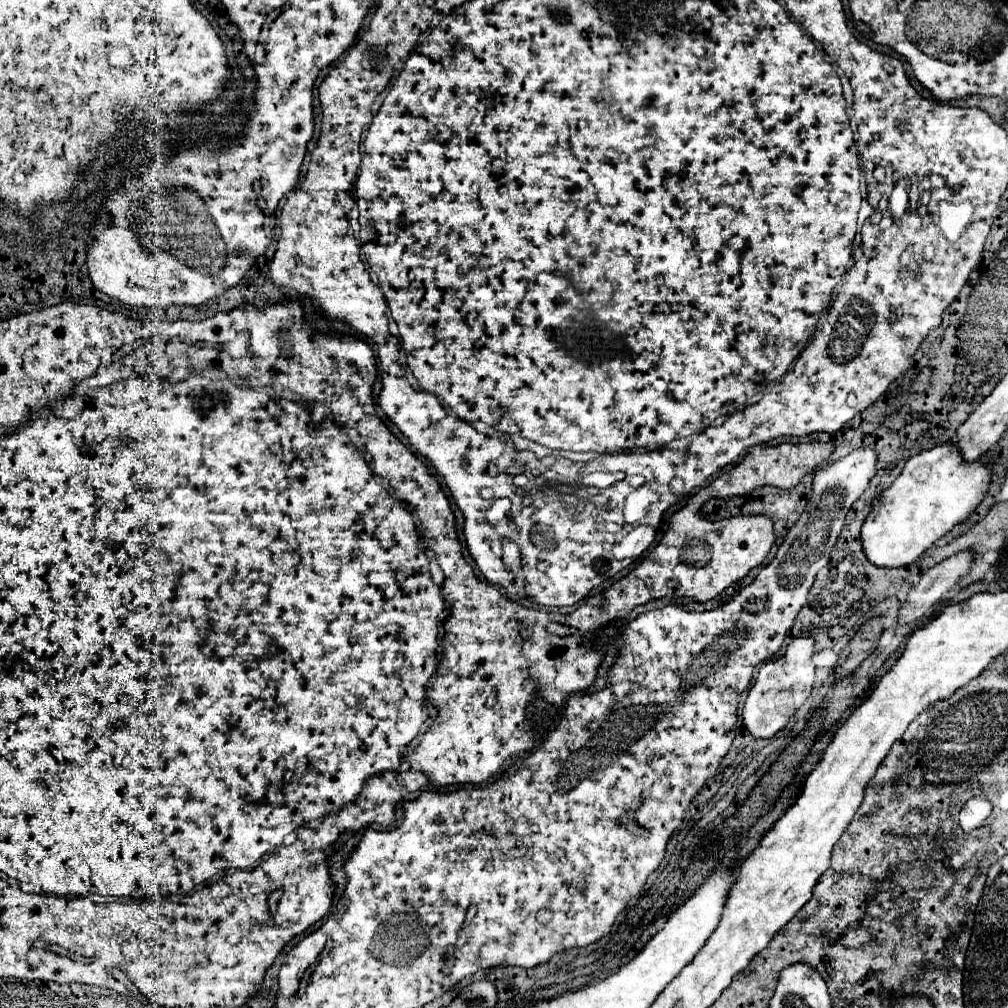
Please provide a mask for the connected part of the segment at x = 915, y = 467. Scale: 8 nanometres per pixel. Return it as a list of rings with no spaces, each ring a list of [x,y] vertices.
[[[950,443],[914,455],[908,459],[900,477],[872,505],[862,525],[860,541],[866,559],[876,567],[906,567],[914,563],[936,543],[936,539],[976,511],[988,485],[988,463],[966,463],[960,457],[960,451]]]

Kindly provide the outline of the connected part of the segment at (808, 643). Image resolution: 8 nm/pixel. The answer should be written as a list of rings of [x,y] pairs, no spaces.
[[[800,637],[800,639],[790,641],[790,645],[786,647],[782,657],[778,657],[774,661],[766,661],[760,667],[758,677],[756,677],[752,689],[748,691],[748,697],[746,697],[744,709],[742,709],[744,727],[754,737],[770,739],[772,735],[776,735],[780,729],[786,727],[790,717],[808,699],[808,695],[812,691],[812,683],[814,683],[814,669],[816,669],[812,665],[812,655],[814,655],[814,639]]]

